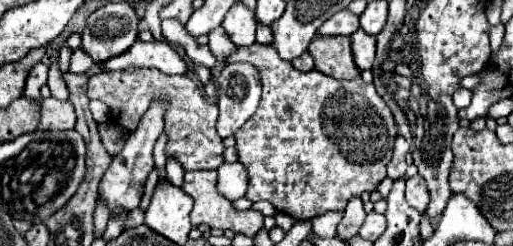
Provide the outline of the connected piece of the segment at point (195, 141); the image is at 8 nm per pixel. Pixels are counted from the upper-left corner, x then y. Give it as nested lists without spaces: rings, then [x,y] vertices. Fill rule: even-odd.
[[[127,67],[125,71],[109,71],[95,75],[89,81],[87,89],[89,99],[99,99],[109,105],[109,115],[111,123],[127,129],[133,133],[145,115],[147,107],[155,99],[165,99],[167,111],[165,111],[165,129],[163,133],[167,135],[167,145],[165,145],[165,155],[177,159],[185,171],[193,169],[203,169],[203,155],[223,155],[225,145],[223,139],[215,131],[215,121],[217,121],[217,105],[211,103],[201,89],[195,85],[191,77],[185,75],[165,75],[155,68],[149,67]]]

